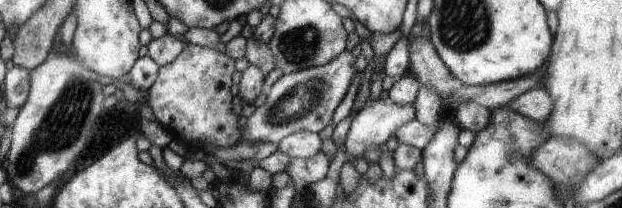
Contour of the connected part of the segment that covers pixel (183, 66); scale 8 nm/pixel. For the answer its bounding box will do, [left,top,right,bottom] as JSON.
[148,42,241,155]

